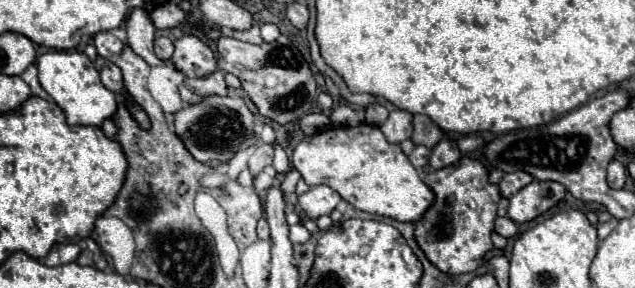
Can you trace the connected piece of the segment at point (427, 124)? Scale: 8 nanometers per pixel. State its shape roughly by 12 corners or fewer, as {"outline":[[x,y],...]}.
{"outline":[[413,115],[415,145],[433,149],[445,133],[429,117]]}

